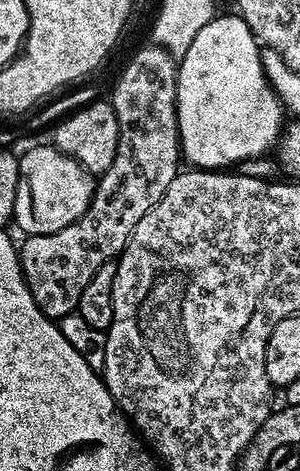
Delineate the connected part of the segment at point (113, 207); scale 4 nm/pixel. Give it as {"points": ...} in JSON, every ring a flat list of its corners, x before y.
{"points":[[157,46,142,48,126,64,118,85,114,88,112,103,116,110,118,123,118,145,116,158,112,158,112,166,97,177,94,196,90,200,88,210,72,226,64,226,64,230,56,230,56,234,40,234,26,236,20,244,22,273,26,279,28,290,32,290,32,298,36,298,36,306,49,320,60,322,66,316,75,315,78,311,80,294,84,294,84,286,92,282,92,274,100,270,100,266,111,263,121,256,130,240,132,230,144,214,172,186,172,178,180,171,180,141,178,139,178,65,175,57,165,49]]}

